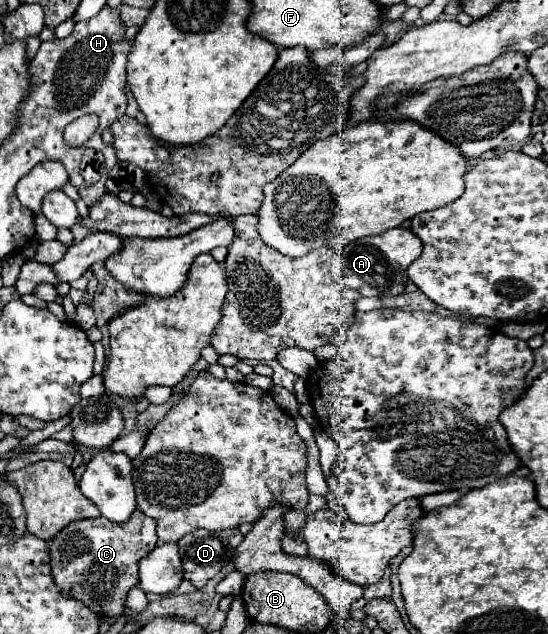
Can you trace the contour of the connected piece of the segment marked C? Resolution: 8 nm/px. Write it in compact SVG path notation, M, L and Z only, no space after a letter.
M133 512L129 522L115 524L103 516L91 518L91 520L79 520L75 524L69 524L55 540L49 542L51 548L51 570L55 584L59 590L75 596L83 604L89 604L93 612L101 612L107 618L119 618L125 610L125 598L127 592L139 584L139 560L145 558L153 548L157 546L157 534L155 534L155 520L141 516L141 512Z

